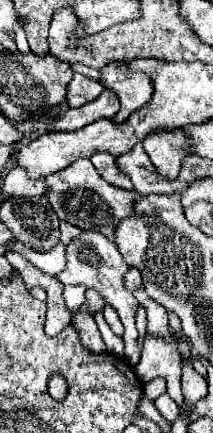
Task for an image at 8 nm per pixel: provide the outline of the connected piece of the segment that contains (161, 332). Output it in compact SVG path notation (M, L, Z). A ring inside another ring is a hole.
M143 289L139 291L133 291L133 295L137 297L139 305L145 307L147 311L147 333L151 335L157 335L157 337L167 337L169 335L169 325L167 325L167 311L157 303L153 301Z

